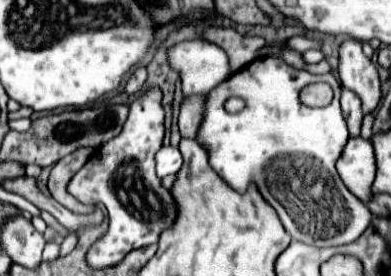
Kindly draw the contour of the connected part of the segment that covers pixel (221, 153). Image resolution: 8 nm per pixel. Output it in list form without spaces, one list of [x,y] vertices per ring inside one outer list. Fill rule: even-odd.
[[[261,58],[257,62],[261,62],[261,66],[241,68],[239,72],[229,76],[225,82],[221,82],[221,86],[211,90],[207,98],[207,110],[205,110],[205,118],[199,128],[197,140],[209,150],[211,168],[225,182],[229,182],[229,186],[233,186],[237,192],[245,192],[249,182],[255,182],[263,198],[273,208],[277,208],[277,214],[293,240],[315,244],[315,246],[341,246],[341,244],[355,242],[371,224],[371,212],[361,200],[357,200],[347,190],[347,186],[341,182],[335,170],[335,162],[339,160],[349,140],[349,132],[347,132],[345,120],[341,116],[341,108],[339,108],[341,84],[333,78],[333,74],[315,76],[305,70],[287,66],[283,60]],[[313,82],[327,82],[333,88],[335,96],[329,106],[309,108],[301,104],[299,100],[301,88]],[[231,96],[237,96],[245,102],[245,108],[241,112],[229,114],[223,108],[225,100],[229,100]]]

